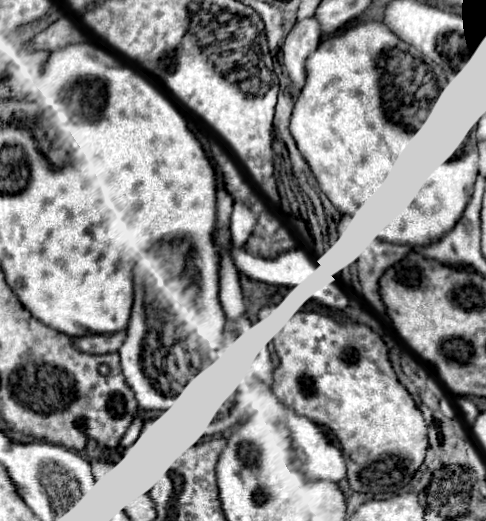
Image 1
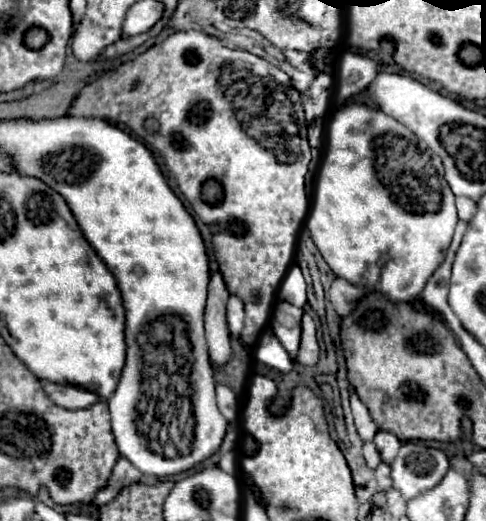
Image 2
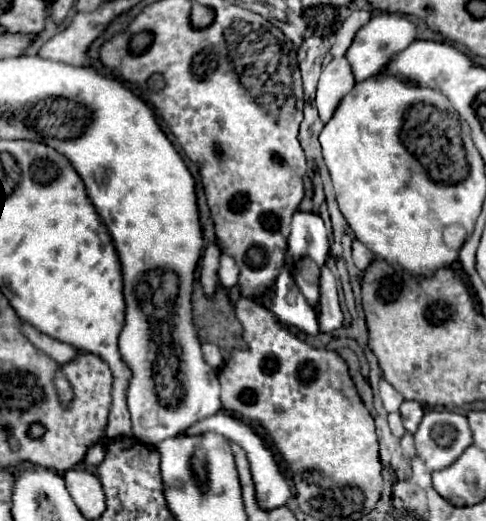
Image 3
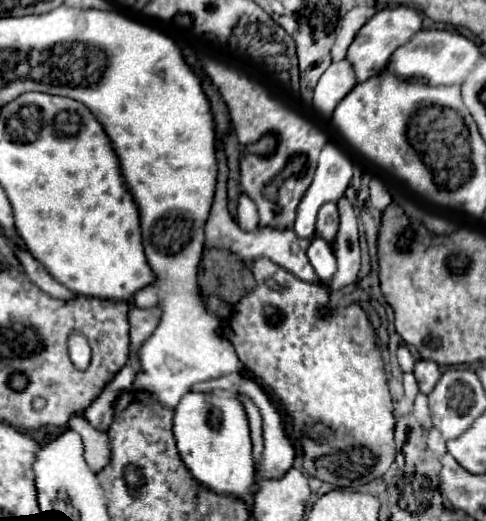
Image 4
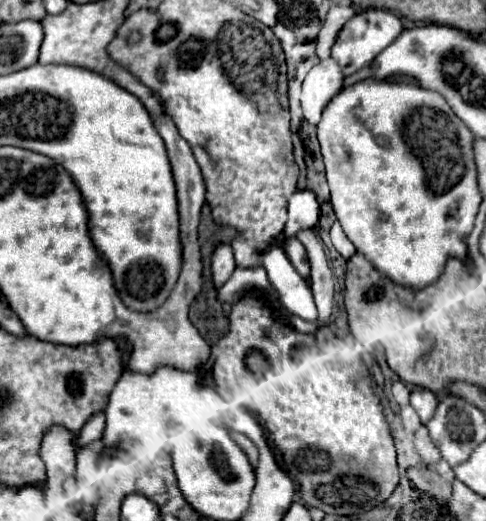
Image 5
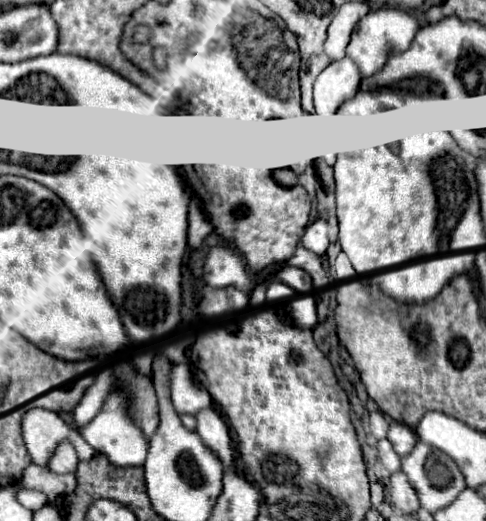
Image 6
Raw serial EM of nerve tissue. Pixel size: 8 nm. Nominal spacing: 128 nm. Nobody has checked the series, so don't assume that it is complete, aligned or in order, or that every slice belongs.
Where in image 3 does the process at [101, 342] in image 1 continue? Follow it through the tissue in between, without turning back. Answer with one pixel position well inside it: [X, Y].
[61, 352]

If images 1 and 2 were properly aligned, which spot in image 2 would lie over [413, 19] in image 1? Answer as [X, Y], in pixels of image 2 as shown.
[416, 102]

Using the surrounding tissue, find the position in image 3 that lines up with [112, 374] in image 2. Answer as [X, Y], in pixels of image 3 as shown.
[109, 331]

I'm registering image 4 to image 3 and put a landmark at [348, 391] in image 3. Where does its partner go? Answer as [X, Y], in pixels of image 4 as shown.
[366, 346]

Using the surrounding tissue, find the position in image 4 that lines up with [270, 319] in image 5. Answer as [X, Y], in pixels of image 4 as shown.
[291, 274]

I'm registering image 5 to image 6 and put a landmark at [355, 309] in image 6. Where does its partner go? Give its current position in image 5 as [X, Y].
[358, 300]

